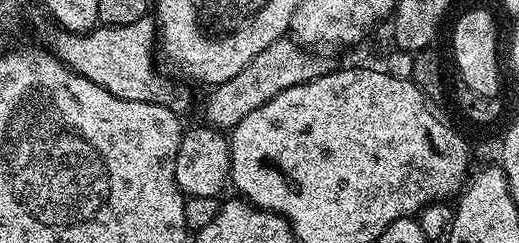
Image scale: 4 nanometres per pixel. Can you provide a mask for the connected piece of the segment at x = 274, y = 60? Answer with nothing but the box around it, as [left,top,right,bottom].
[203,41,330,129]

